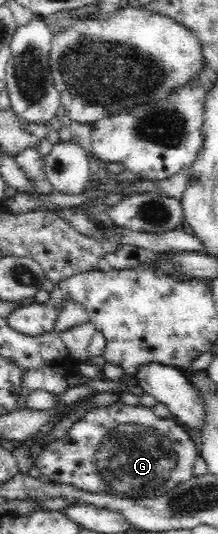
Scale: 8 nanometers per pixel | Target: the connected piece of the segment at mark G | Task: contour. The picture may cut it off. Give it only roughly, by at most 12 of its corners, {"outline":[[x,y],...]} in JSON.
{"outline":[[118,399],[34,465],[53,483],[147,499],[189,481],[175,417]]}

